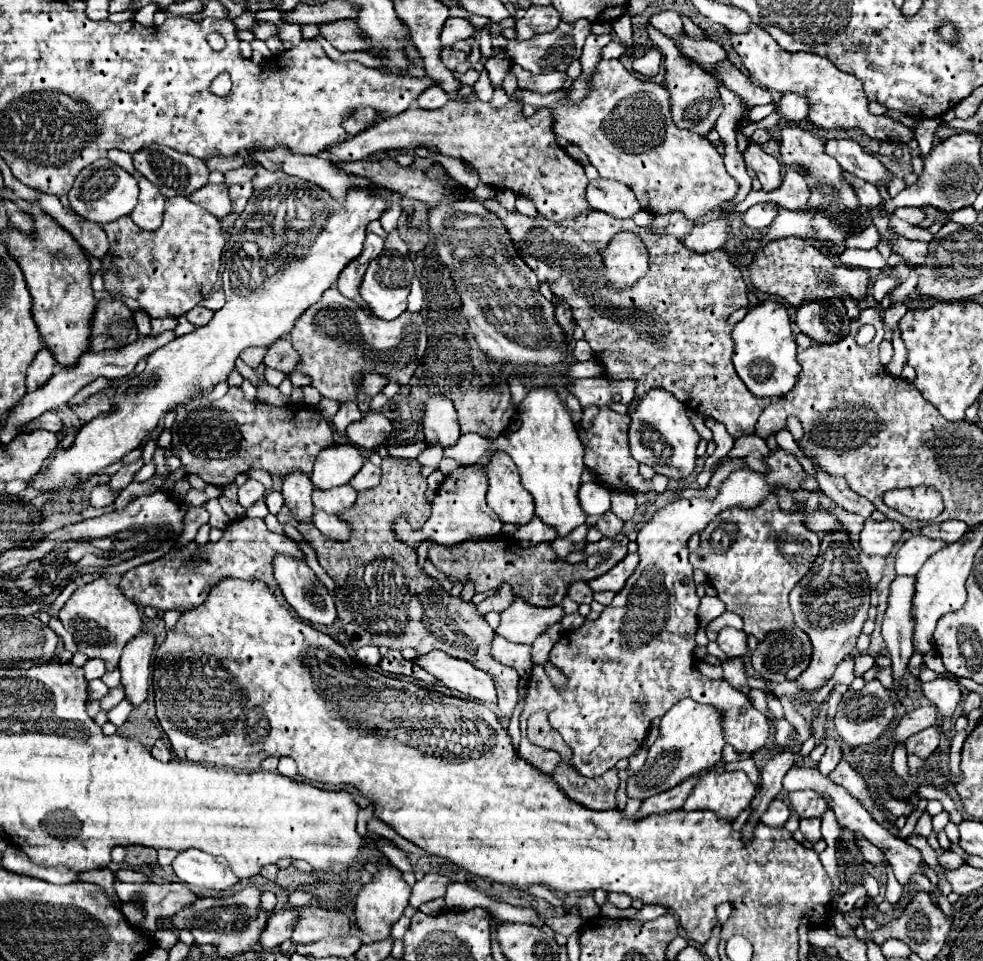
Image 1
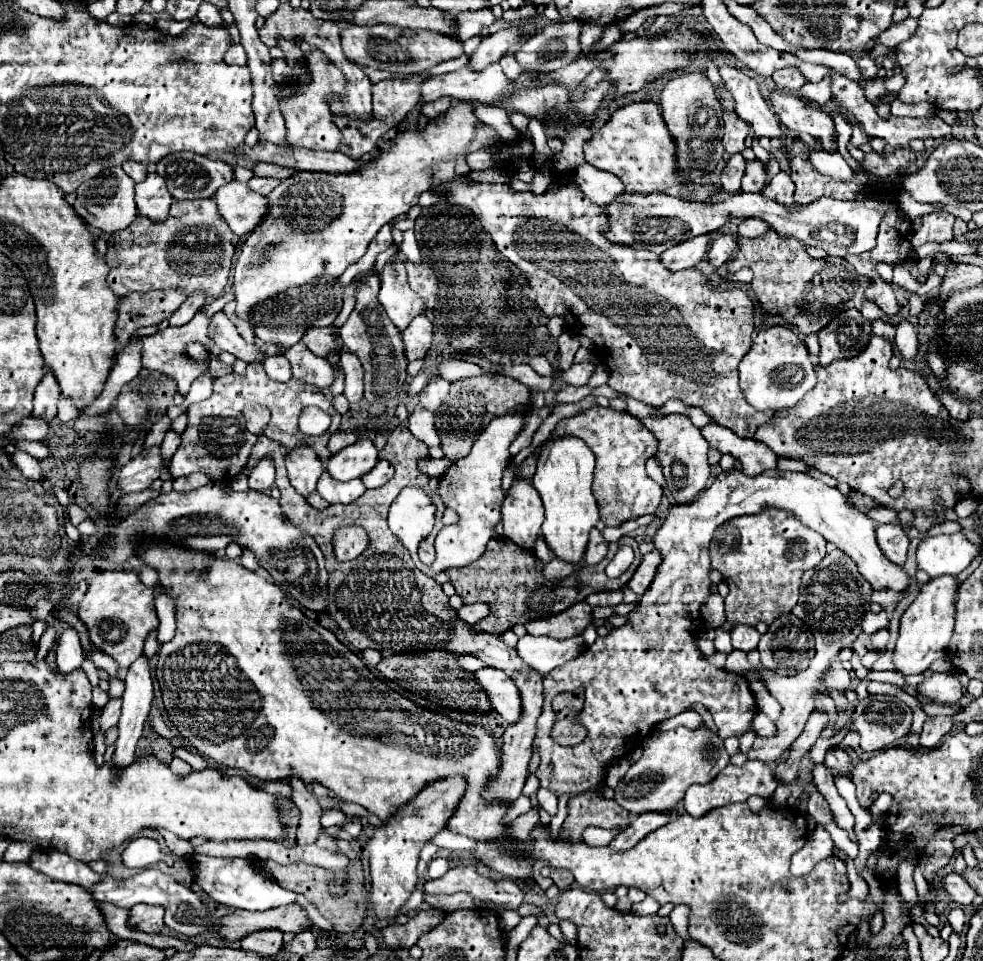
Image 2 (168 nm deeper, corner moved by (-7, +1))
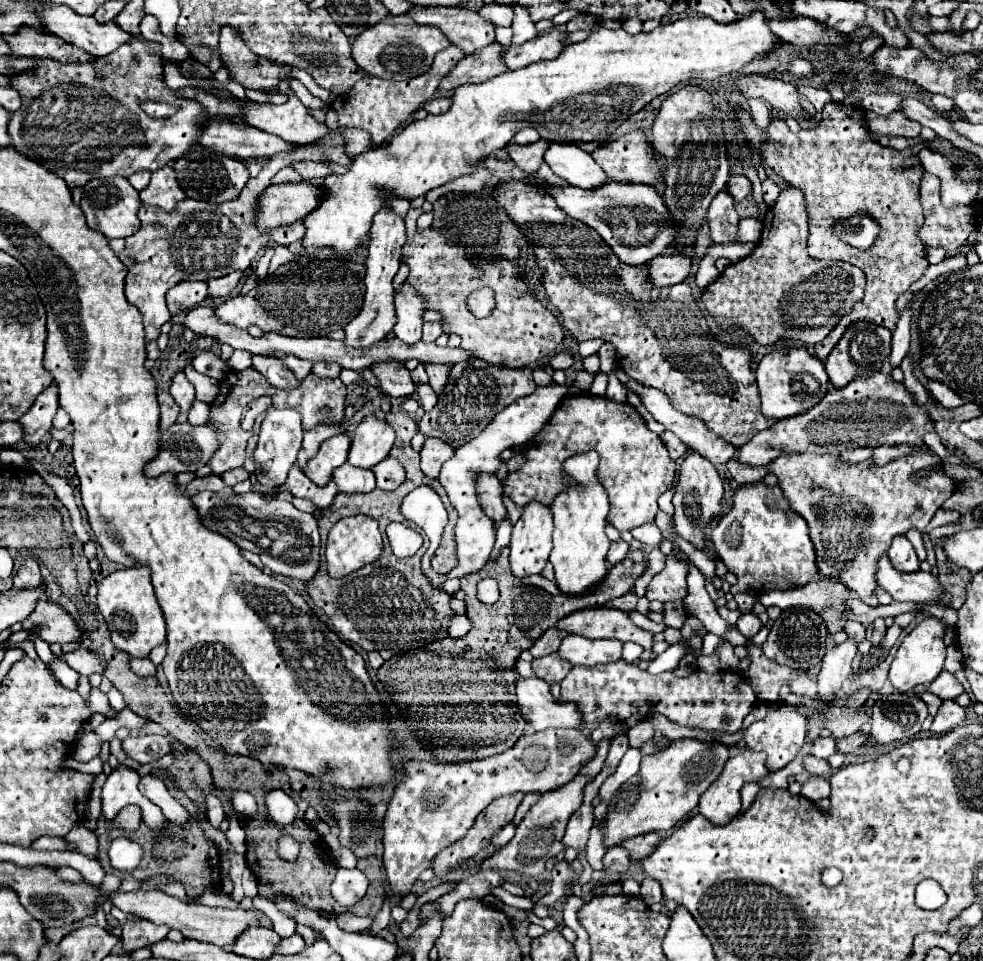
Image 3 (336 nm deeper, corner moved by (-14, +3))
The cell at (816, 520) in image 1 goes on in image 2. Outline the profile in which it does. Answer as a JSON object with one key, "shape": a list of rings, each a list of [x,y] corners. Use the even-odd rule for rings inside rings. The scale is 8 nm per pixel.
{"shape":[[[743,470],[719,474],[713,480],[711,488],[703,490],[695,502],[685,504],[685,506],[673,506],[669,510],[669,516],[665,518],[663,526],[655,532],[653,542],[655,542],[655,548],[661,552],[663,562],[655,574],[653,584],[639,600],[641,606],[627,616],[629,622],[621,628],[613,628],[609,636],[597,638],[595,644],[587,648],[585,656],[577,656],[575,660],[559,666],[547,674],[547,678],[543,682],[545,706],[543,706],[543,712],[537,720],[537,736],[535,736],[535,744],[539,746],[539,756],[541,756],[541,762],[537,768],[537,778],[541,782],[541,788],[547,788],[547,790],[555,792],[557,796],[561,796],[565,792],[575,796],[575,794],[597,788],[605,780],[605,766],[611,760],[631,754],[651,734],[655,724],[689,710],[693,704],[703,704],[709,710],[709,714],[713,716],[713,722],[719,728],[721,738],[729,738],[729,736],[739,738],[747,730],[753,730],[751,722],[755,718],[757,706],[755,706],[753,692],[749,690],[747,678],[711,666],[705,660],[705,656],[699,652],[697,640],[699,640],[699,628],[701,628],[699,608],[709,598],[709,586],[711,586],[711,578],[709,578],[709,572],[711,572],[711,558],[709,558],[711,536],[713,536],[715,528],[721,526],[723,522],[727,522],[735,516],[743,516],[743,514],[757,514],[757,512],[761,512],[761,508],[783,508],[783,510],[795,512],[795,516],[805,526],[819,532],[827,542],[831,542],[839,550],[843,550],[859,566],[859,574],[871,584],[873,590],[903,592],[913,582],[913,578],[909,574],[905,574],[903,568],[889,562],[883,556],[883,552],[879,550],[879,544],[875,540],[875,522],[867,514],[861,514],[859,510],[855,510],[837,488],[823,484],[821,480],[815,480],[813,476],[809,476],[805,472],[767,470],[757,478],[745,476]],[[579,688],[585,694],[585,706],[583,706],[581,714],[577,716],[577,722],[587,728],[587,738],[577,746],[561,746],[555,740],[549,740],[551,728],[553,728],[551,700],[561,692],[575,692]]]}

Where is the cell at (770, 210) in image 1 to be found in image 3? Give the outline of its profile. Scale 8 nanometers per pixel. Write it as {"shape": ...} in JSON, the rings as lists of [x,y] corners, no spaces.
{"shape":[[[758,218],[740,220],[740,230],[738,230],[740,242],[758,242],[760,234],[762,234],[762,222]]]}

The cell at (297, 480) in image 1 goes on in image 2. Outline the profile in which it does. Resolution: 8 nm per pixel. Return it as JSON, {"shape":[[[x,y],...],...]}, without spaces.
{"shape":[[[295,448],[287,452],[285,464],[287,464],[291,486],[301,496],[315,492],[315,484],[323,474],[323,464],[319,462],[319,456],[311,448]]]}

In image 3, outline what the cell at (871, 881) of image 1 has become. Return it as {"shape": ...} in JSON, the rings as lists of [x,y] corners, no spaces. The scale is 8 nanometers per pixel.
{"shape":[[[812,776],[808,782],[802,784],[802,794],[812,802],[820,800],[820,798],[828,798],[830,796],[830,784],[822,776]]]}

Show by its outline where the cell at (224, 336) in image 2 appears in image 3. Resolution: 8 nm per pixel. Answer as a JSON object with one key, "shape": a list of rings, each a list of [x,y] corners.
{"shape":[[[254,354],[252,356],[252,366],[266,376],[266,380],[276,386],[276,388],[294,388],[298,386],[298,378],[286,368],[286,364],[280,358],[274,356],[262,356]]]}

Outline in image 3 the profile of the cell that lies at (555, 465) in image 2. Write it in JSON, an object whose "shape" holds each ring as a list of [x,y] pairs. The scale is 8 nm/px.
{"shape":[[[596,452],[574,454],[564,460],[562,472],[572,482],[568,484],[550,504],[554,514],[554,548],[550,552],[550,562],[556,572],[556,584],[566,594],[588,592],[594,588],[608,572],[606,552],[610,540],[604,534],[604,522],[608,516],[608,496],[598,482],[596,468],[600,456]]]}

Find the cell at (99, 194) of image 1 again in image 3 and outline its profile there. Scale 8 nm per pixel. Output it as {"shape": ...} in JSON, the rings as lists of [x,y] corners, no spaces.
{"shape":[[[124,176],[90,180],[84,186],[84,194],[80,200],[80,208],[88,220],[88,226],[102,232],[106,238],[126,238],[130,234],[134,234],[140,228],[140,222],[138,222],[140,204],[142,202],[140,202],[138,192]]]}

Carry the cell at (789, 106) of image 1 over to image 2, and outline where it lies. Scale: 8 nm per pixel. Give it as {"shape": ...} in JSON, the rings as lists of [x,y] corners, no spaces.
{"shape":[[[827,75],[821,82],[817,82],[817,84],[811,84],[811,82],[805,84],[799,90],[799,94],[805,100],[809,98],[809,102],[815,102],[819,106],[825,106],[831,100],[831,76]]]}

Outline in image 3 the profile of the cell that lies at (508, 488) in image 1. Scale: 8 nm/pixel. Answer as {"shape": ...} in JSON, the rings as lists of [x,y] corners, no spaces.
{"shape":[[[528,502],[510,538],[510,568],[516,578],[540,574],[552,548],[552,516],[542,502]]]}

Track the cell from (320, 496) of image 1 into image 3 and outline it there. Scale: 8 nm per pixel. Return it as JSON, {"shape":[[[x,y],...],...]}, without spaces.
{"shape":[[[342,464],[332,472],[332,480],[342,494],[356,494],[356,492],[372,492],[376,488],[376,480],[372,470],[364,468],[350,468],[350,464]]]}

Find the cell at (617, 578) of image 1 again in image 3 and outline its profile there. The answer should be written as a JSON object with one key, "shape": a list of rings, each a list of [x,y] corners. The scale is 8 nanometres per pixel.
{"shape":[[[668,556],[664,570],[652,578],[646,590],[646,598],[658,600],[658,602],[682,600],[688,592],[686,574],[688,574],[688,568],[682,562],[678,562],[674,556]]]}

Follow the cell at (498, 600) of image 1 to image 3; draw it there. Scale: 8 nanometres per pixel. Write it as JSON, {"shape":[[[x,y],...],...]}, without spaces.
{"shape":[[[466,614],[454,616],[454,618],[450,620],[450,636],[452,636],[452,638],[464,636],[468,630],[470,630],[470,618],[468,618]]]}

